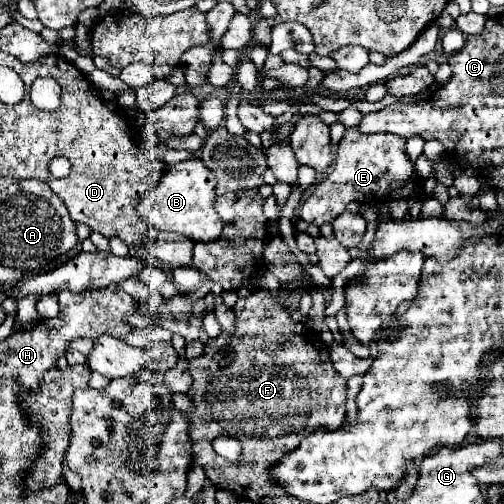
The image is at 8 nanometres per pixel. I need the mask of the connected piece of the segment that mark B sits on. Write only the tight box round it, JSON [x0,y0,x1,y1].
[137,158,223,242]

